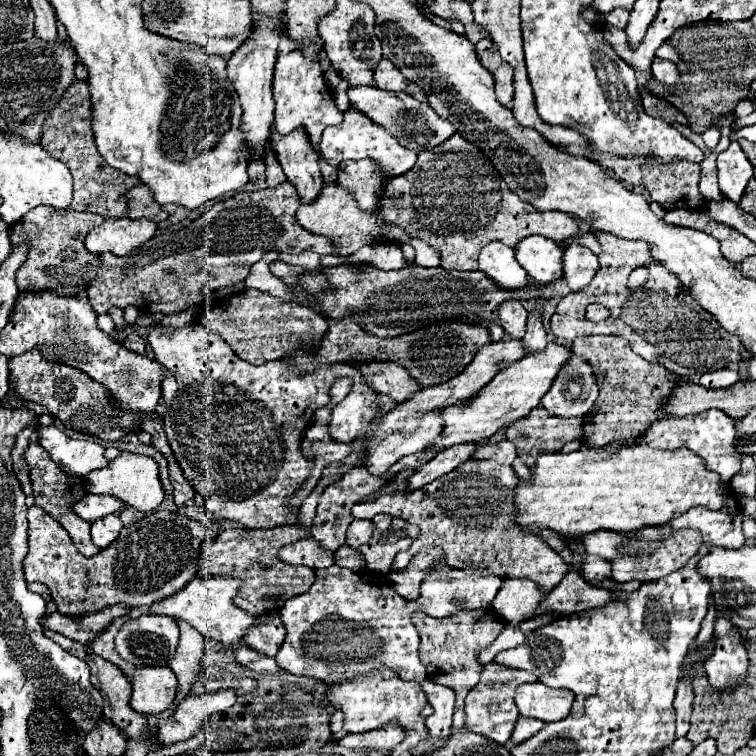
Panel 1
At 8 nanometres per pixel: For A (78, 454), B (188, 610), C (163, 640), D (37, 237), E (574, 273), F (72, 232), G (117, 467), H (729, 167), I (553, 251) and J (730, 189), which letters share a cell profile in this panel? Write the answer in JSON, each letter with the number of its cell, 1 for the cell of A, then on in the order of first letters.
{"A":1,"B":2,"C":3,"D":4,"E":5,"F":4,"G":6,"H":7,"I":8,"J":7}

